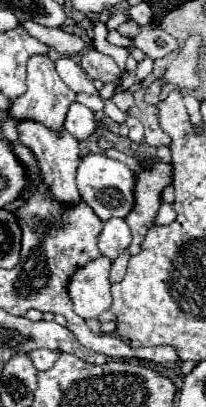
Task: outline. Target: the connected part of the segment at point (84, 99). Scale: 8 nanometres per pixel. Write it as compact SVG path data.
M79 93L79 95L77 95L77 101L79 101L81 105L85 105L85 107L89 107L93 113L97 113L97 111L103 109L103 99L101 99L101 97L91 97L91 95Z

